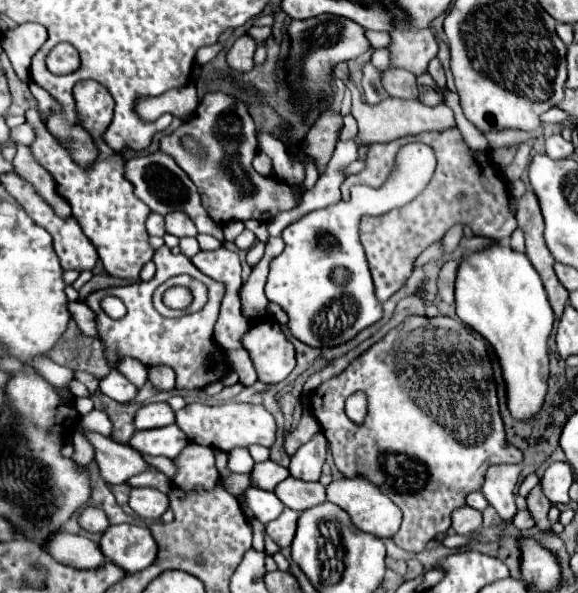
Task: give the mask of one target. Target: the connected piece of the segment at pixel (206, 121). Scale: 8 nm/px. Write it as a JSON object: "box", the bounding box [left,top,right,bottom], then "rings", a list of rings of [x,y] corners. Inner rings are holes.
{"box":[160,91,298,225],"rings":[[[222,91],[206,93],[196,115],[170,135],[162,137],[160,151],[170,155],[176,161],[176,165],[188,173],[188,177],[198,187],[202,207],[208,211],[212,221],[220,225],[232,219],[270,221],[280,211],[288,211],[298,205],[298,197],[292,191],[292,187],[280,179],[274,179],[276,177],[274,171],[272,177],[264,177],[252,169],[252,157],[256,155],[256,127],[248,113],[246,103],[228,93]],[[182,135],[192,135],[206,149],[206,157],[198,159],[184,151],[184,147],[180,145]]]}

